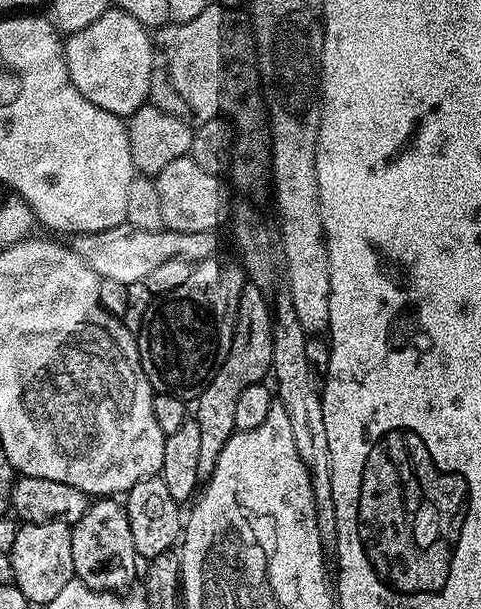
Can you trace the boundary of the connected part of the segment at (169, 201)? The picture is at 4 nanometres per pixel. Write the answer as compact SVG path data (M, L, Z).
M190 156L166 164L166 168L162 168L162 172L154 175L154 181L158 192L164 229L174 232L219 231L220 225L223 222L225 225L229 221L229 187L226 185L225 179L219 174L206 172L206 168L198 168L198 164Z

